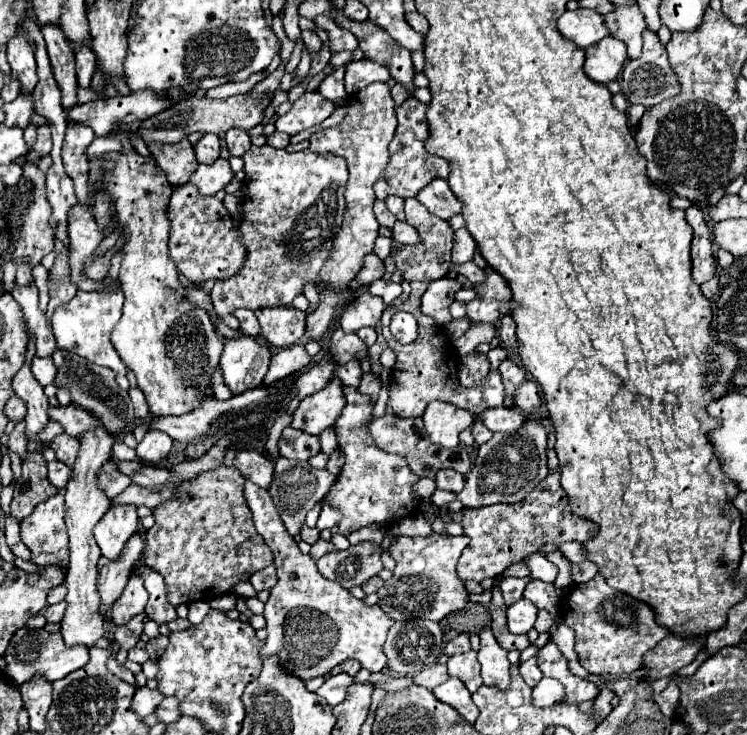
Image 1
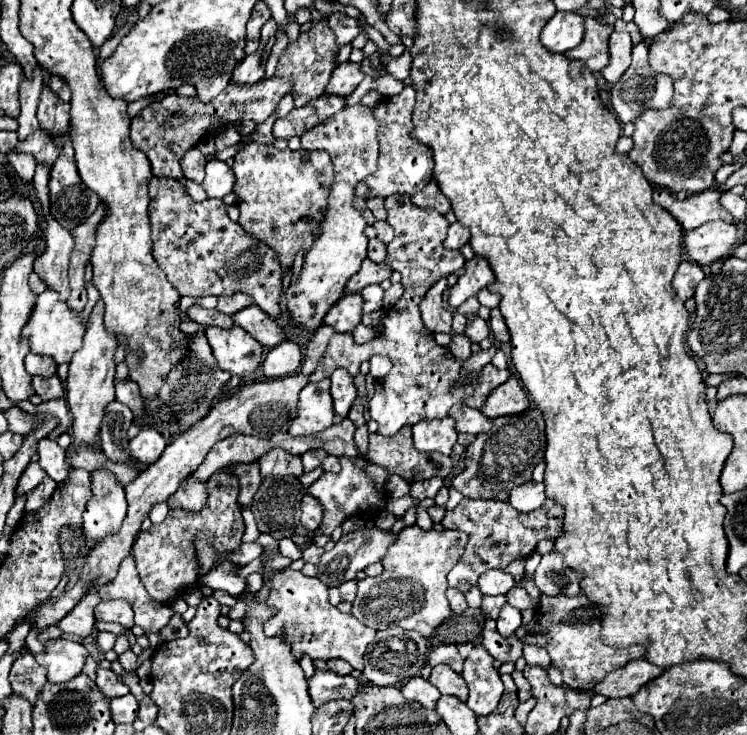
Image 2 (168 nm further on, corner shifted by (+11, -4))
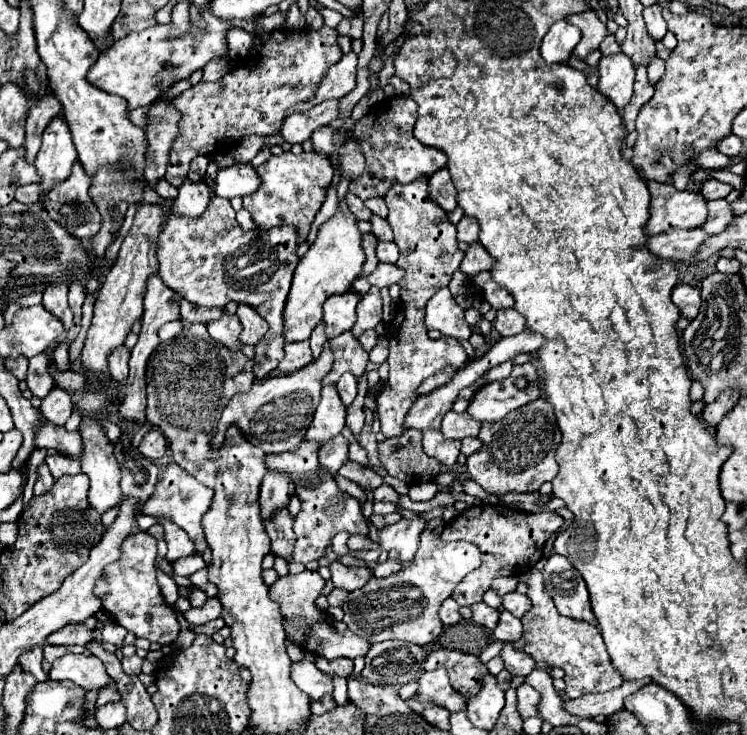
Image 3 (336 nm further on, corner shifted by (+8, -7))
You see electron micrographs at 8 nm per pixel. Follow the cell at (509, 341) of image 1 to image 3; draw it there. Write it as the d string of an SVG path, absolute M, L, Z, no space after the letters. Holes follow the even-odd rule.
M499 309L495 317L495 329L501 337L513 337L525 331L523 317L515 309Z

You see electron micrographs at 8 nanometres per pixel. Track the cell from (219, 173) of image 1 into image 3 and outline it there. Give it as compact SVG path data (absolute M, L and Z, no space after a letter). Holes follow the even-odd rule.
M247 163L231 165L217 171L215 177L215 195L223 199L243 197L259 187L259 177L255 175L253 167Z

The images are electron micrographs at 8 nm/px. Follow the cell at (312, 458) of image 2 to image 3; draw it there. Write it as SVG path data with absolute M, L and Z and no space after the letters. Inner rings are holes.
M341 435L339 443L323 443L323 447L319 449L319 463L321 467L325 467L329 473L337 473L341 469L341 465L347 461L347 449L349 449L349 441Z

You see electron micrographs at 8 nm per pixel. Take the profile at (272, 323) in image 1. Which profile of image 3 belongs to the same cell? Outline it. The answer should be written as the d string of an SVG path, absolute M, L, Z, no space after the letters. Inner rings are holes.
M239 305L237 307L237 317L243 323L243 333L239 337L241 343L255 347L265 337L267 329L269 329L267 321L263 317L259 317L259 313L249 305Z

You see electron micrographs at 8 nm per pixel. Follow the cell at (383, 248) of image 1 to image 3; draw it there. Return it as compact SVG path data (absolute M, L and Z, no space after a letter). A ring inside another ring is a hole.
M377 243L377 259L381 263L397 263L399 251L393 243Z

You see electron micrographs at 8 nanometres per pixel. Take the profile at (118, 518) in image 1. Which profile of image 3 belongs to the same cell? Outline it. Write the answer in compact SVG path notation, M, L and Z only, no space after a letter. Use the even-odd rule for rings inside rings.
M85 417L83 423L81 423L81 435L83 435L83 445L85 445L85 451L83 451L83 459L81 459L81 469L83 473L91 479L91 489L89 489L89 505L91 509L95 509L99 515L103 515L105 511L117 507L121 503L121 487L119 487L119 479L121 479L121 473L119 473L119 463L113 455L113 443L105 437L103 429L97 425L95 419L89 419Z

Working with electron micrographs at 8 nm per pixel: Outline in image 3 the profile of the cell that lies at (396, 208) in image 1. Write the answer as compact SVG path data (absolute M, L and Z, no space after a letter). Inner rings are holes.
M375 197L375 199L367 199L365 205L379 217L387 217L387 207L385 207L385 201L383 197Z

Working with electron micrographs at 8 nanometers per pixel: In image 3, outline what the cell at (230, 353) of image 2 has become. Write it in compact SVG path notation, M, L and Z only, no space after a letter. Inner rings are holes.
M223 315L219 321L209 323L207 325L209 335L213 339L217 339L221 345L225 345L231 351L241 351L241 341L239 341L239 333L241 333L241 323L235 315Z

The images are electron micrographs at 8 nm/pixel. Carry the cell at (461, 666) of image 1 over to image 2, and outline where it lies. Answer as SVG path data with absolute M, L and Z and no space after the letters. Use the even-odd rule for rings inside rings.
M438 664L432 668L430 674L430 684L434 684L442 696L456 696L458 700L466 702L468 698L468 688L466 682L460 674L456 674L448 664Z

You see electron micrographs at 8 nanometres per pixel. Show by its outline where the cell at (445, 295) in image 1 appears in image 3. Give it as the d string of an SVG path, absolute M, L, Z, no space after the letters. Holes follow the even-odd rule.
M447 287L439 289L427 301L425 325L427 325L427 329L437 329L443 335L455 337L459 341L471 337L471 327L467 325L467 321L463 317L463 309L455 303L455 299Z

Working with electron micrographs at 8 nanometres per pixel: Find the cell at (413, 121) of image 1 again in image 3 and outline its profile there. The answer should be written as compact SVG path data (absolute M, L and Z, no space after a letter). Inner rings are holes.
M391 97L383 99L383 103L373 105L367 115L363 115L349 135L361 141L361 149L367 159L367 173L361 179L353 179L349 183L349 193L367 201L373 197L383 197L393 183L411 183L421 177L431 177L435 171L447 165L447 157L443 151L435 147L427 147L413 137L413 125L417 121L417 103L411 97Z

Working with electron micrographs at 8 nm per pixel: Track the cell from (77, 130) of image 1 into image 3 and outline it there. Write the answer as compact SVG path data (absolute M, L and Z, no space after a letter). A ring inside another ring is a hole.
M75 161L71 175L45 195L45 211L49 217L77 239L89 239L99 231L101 223L101 215L89 197L89 187L91 179L87 179L81 163Z

